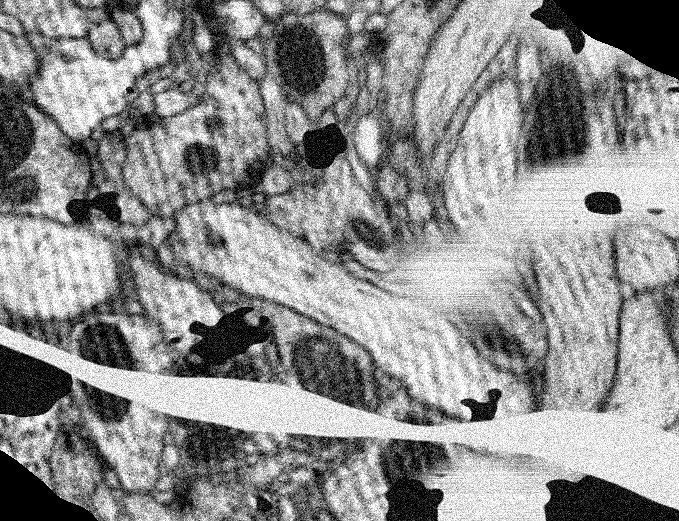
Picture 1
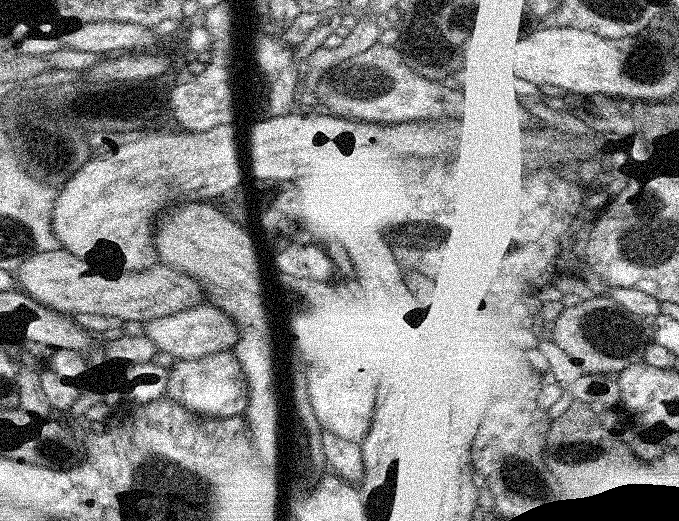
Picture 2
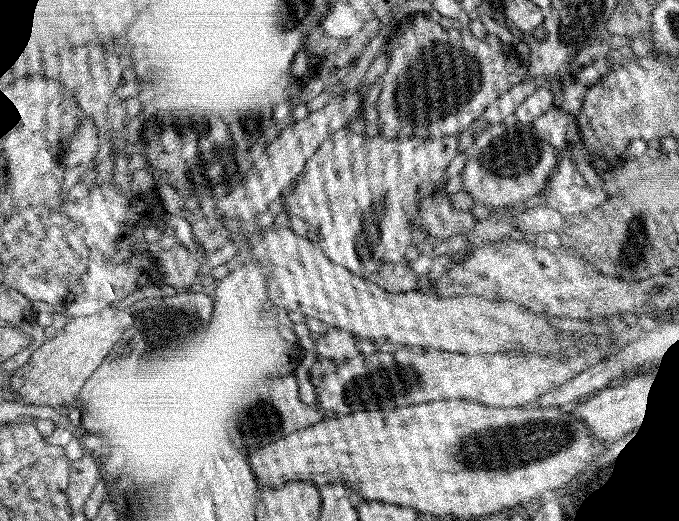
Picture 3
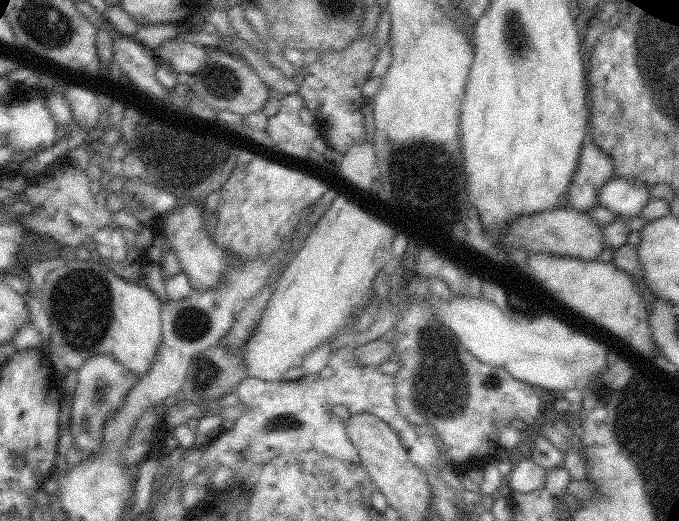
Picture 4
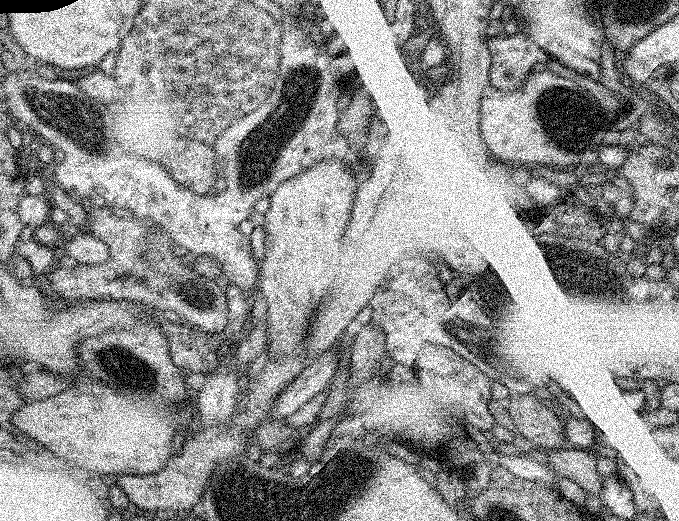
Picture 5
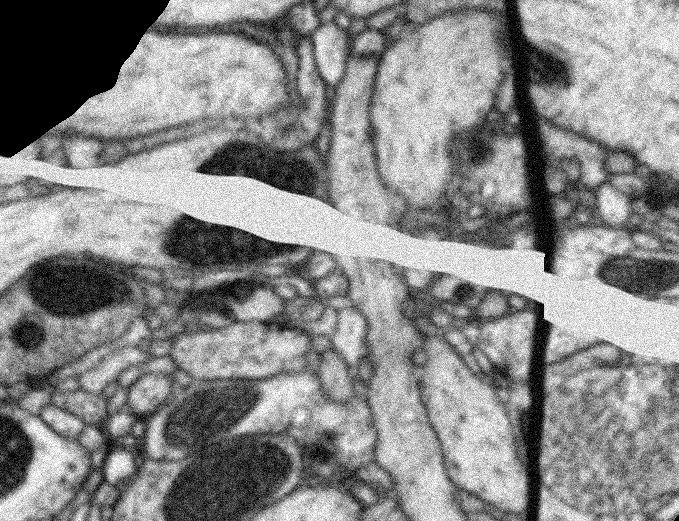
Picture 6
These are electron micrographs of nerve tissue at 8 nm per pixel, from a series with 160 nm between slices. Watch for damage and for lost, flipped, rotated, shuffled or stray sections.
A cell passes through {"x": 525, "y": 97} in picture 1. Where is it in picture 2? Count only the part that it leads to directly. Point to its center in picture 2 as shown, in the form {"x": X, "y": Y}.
{"x": 347, "y": 458}

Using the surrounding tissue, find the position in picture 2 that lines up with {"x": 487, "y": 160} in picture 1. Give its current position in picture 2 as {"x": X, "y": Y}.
{"x": 328, "y": 364}

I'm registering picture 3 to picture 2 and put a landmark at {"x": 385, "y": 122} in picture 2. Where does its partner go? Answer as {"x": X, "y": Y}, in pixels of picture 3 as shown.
{"x": 256, "y": 228}

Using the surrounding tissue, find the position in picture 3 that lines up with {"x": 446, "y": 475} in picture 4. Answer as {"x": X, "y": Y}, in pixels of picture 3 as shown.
{"x": 91, "y": 384}

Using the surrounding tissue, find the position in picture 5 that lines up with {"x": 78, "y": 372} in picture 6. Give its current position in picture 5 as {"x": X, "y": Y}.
{"x": 570, "y": 497}

